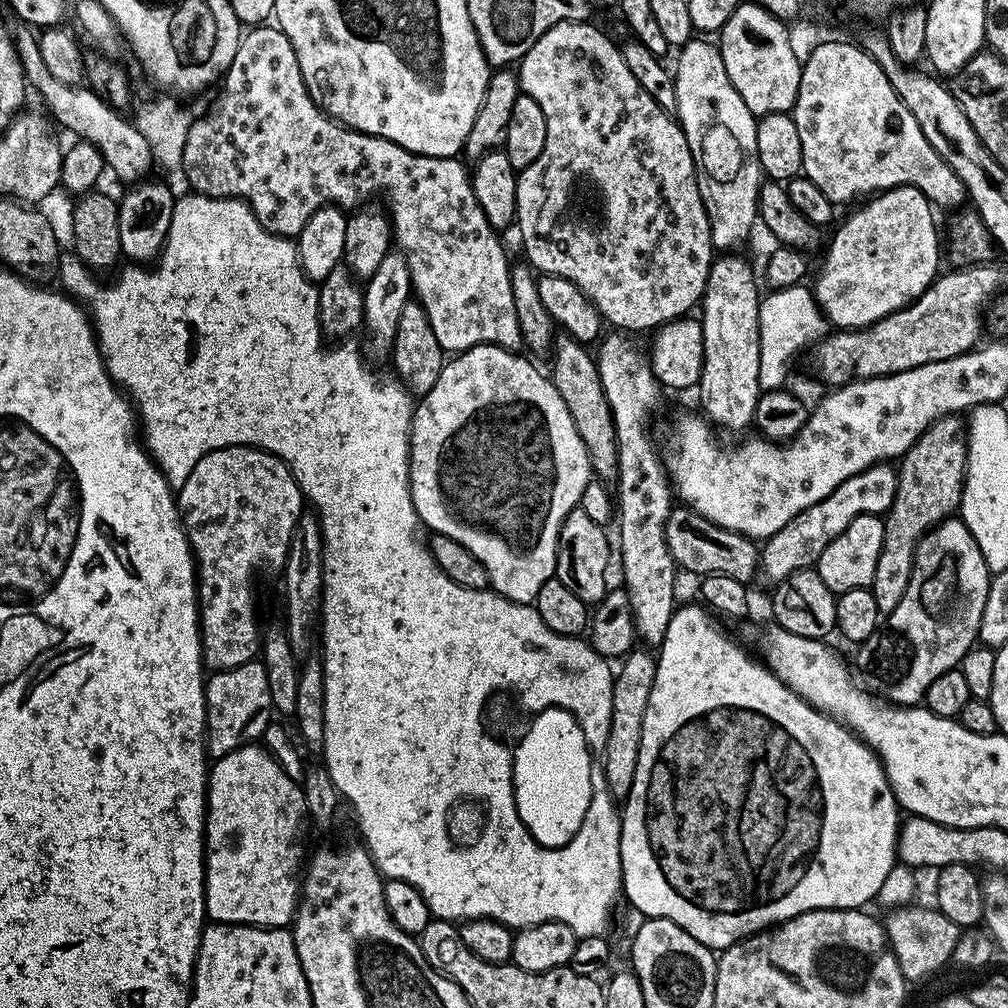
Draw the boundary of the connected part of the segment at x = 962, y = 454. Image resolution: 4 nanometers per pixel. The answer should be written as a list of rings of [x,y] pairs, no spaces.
[[[949,414],[936,420],[916,440],[914,446],[904,453],[898,464],[898,479],[896,481],[896,498],[892,507],[883,517],[884,541],[878,554],[878,567],[874,570],[872,593],[874,602],[878,602],[878,610],[882,614],[890,613],[906,594],[906,586],[910,586],[912,567],[916,561],[916,547],[931,528],[949,519],[959,509],[960,499],[964,493],[964,472],[968,468],[968,437],[966,424],[959,415]]]

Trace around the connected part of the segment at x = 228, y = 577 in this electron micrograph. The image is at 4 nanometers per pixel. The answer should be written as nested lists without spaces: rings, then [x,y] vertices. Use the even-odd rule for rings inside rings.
[[[241,446],[239,448],[219,448],[202,457],[198,462],[198,466],[194,466],[194,470],[190,470],[190,478],[186,478],[184,485],[178,489],[178,495],[175,497],[174,504],[180,514],[183,535],[188,538],[188,546],[196,562],[198,636],[202,641],[204,667],[212,672],[225,672],[231,668],[248,664],[251,660],[257,659],[262,639],[262,627],[260,628],[260,620],[256,617],[256,588],[252,585],[252,575],[259,568],[283,569],[284,560],[287,558],[290,550],[292,535],[306,508],[304,494],[300,491],[295,478],[292,477],[292,472],[283,460],[279,460],[276,456],[271,456],[268,452],[262,452],[259,448]]]

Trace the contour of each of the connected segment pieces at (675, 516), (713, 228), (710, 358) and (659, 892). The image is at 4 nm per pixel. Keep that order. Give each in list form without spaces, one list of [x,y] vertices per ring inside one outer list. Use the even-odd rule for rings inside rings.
[[[687,506],[673,507],[666,518],[666,546],[670,546],[670,554],[677,565],[683,571],[685,568],[688,572],[696,572],[697,577],[726,574],[748,584],[751,576],[757,575],[760,566],[760,548],[753,541],[710,522]]]
[[[693,38],[679,49],[680,57],[676,60],[674,75],[676,78],[676,110],[678,121],[686,142],[692,151],[696,163],[696,181],[706,206],[710,222],[710,238],[713,249],[736,250],[740,243],[752,232],[752,223],[758,220],[756,200],[760,197],[762,173],[758,162],[758,138],[756,137],[757,117],[742,102],[742,94],[734,90],[726,66],[722,66],[722,54],[715,43],[707,44],[707,39]]]
[[[720,254],[708,271],[708,284],[702,297],[704,365],[698,385],[703,415],[717,429],[740,432],[753,423],[761,394],[758,378],[758,310],[762,292],[756,289],[756,276],[740,254]]]
[[[699,603],[696,604],[688,604],[685,608],[684,605],[677,607],[676,613],[670,618],[670,626],[666,626],[664,640],[658,646],[654,690],[650,690],[650,702],[646,706],[646,718],[642,722],[642,742],[638,750],[638,770],[634,770],[634,782],[630,786],[630,794],[622,804],[624,817],[618,820],[620,875],[622,877],[623,895],[625,897],[628,895],[629,902],[641,912],[641,917],[674,922],[682,930],[686,930],[686,934],[693,936],[699,944],[705,944],[713,950],[729,948],[731,944],[736,944],[748,936],[756,935],[757,932],[763,932],[775,925],[782,924],[790,918],[801,916],[804,912],[816,912],[820,908],[863,909],[868,906],[864,904],[873,903],[876,900],[878,890],[882,890],[882,882],[886,882],[886,874],[890,874],[890,870],[897,867],[898,864],[896,836],[900,832],[902,812],[896,803],[896,795],[892,792],[892,787],[888,785],[888,779],[884,773],[884,765],[880,763],[880,757],[851,728],[841,724],[839,719],[827,716],[824,712],[812,707],[811,704],[807,704],[801,696],[791,692],[755,655],[753,655],[754,657],[748,656],[746,649],[739,648],[726,633],[719,632],[712,625],[713,617]]]

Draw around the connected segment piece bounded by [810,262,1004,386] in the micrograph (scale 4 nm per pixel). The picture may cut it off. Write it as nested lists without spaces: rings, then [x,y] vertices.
[[[996,262],[960,266],[957,269],[957,272],[948,272],[945,276],[944,273],[937,275],[932,285],[917,300],[912,301],[908,307],[899,308],[894,314],[874,322],[869,328],[829,331],[828,335],[817,342],[810,352],[812,368],[816,371],[815,379],[824,386],[851,384],[853,380],[869,380],[898,374],[902,370],[926,366],[930,362],[942,362],[946,358],[954,358],[963,352],[973,351],[981,343],[980,327],[983,324],[985,327],[986,313],[1001,291],[999,288],[1004,276],[1000,273]]]

